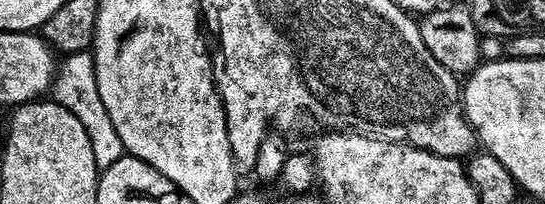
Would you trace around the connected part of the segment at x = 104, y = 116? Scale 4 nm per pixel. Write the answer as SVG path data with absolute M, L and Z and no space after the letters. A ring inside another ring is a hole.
M91 50L77 51L75 53L67 54L57 68L57 75L53 79L52 86L53 100L69 109L74 113L78 121L86 128L86 135L90 140L90 147L94 152L95 165L97 170L104 170L109 168L114 161L121 158L125 154L122 141L116 130L110 115L104 108L104 103L98 92L98 85L96 83L95 75L95 61L94 54Z

